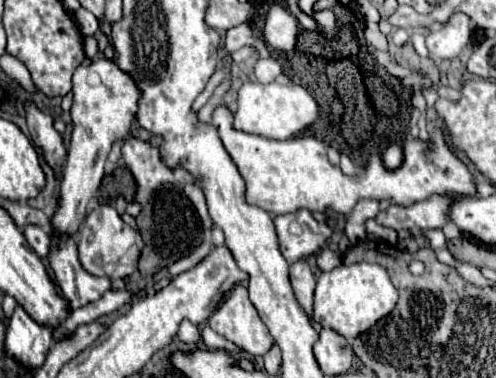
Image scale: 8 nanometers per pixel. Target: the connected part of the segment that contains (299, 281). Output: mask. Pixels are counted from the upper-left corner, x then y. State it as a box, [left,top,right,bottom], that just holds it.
[290,260,316,316]

